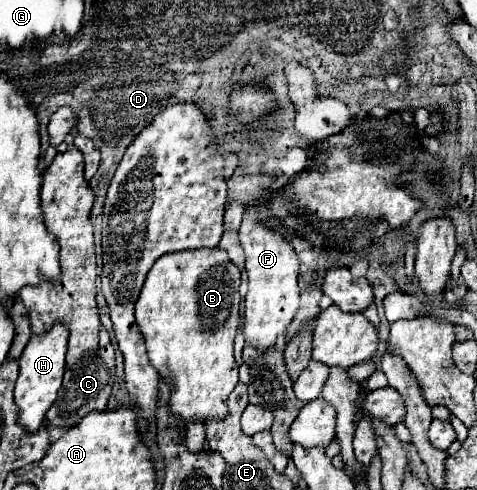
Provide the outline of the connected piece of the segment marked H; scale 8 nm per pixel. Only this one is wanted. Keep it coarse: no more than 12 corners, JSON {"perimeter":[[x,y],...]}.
{"perimeter":[[68,327],[32,335],[18,363],[20,423],[36,431],[56,401]]}

